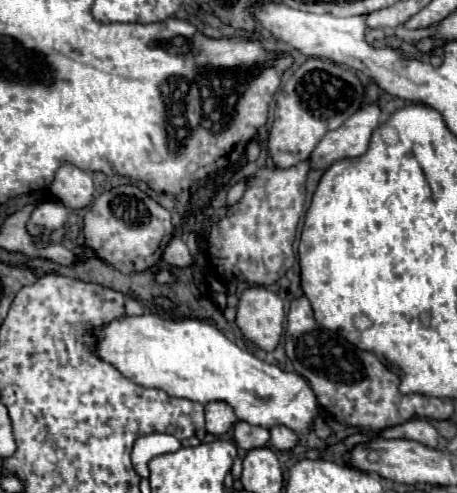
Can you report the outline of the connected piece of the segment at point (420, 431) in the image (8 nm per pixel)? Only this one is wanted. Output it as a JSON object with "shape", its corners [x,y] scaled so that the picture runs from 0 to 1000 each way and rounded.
{"shape":[[[902,850],[902,854],[888,854],[880,862],[849,866],[849,870],[832,874],[827,882],[845,886],[845,890],[897,890],[897,895],[915,895],[932,907],[958,903],[954,870],[937,854],[923,854],[923,850]]]}

